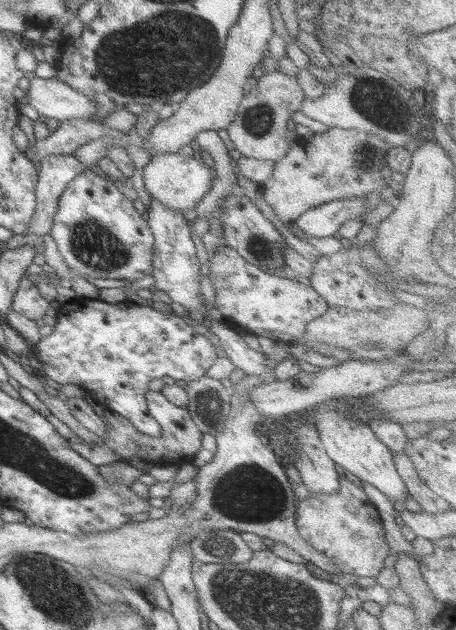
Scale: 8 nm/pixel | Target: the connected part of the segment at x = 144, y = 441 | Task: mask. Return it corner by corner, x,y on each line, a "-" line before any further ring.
147,391
145,394
145,403
149,411
149,415
158,423
160,427
160,434
156,438
144,436
133,429
133,426
121,416
114,414
112,411
104,408
104,420
108,422
106,436
102,442
114,452
118,461
131,462
131,458
136,455
137,457
146,457
152,466
164,463
178,463
191,462
194,454
200,449
201,432
196,428
193,420
190,418
189,412
182,407
174,406
168,402
160,391

